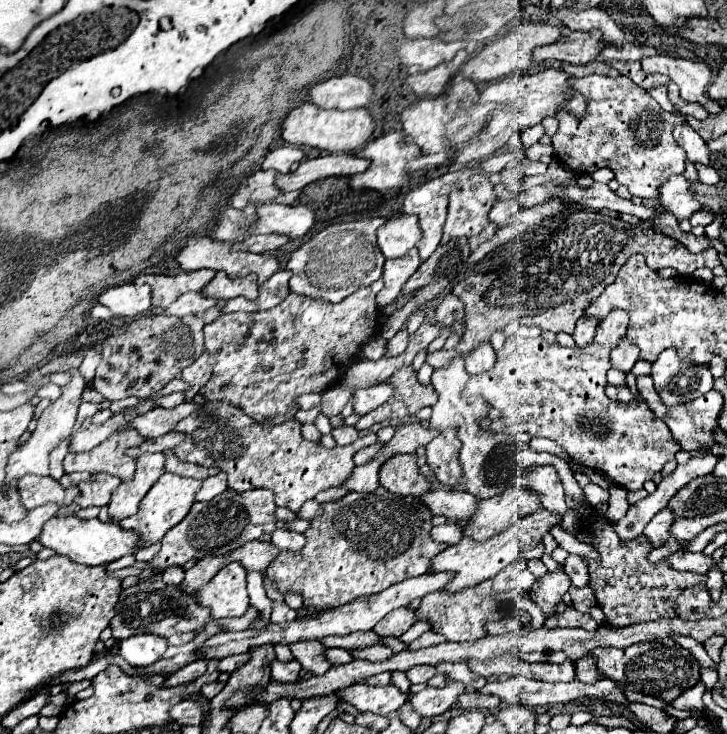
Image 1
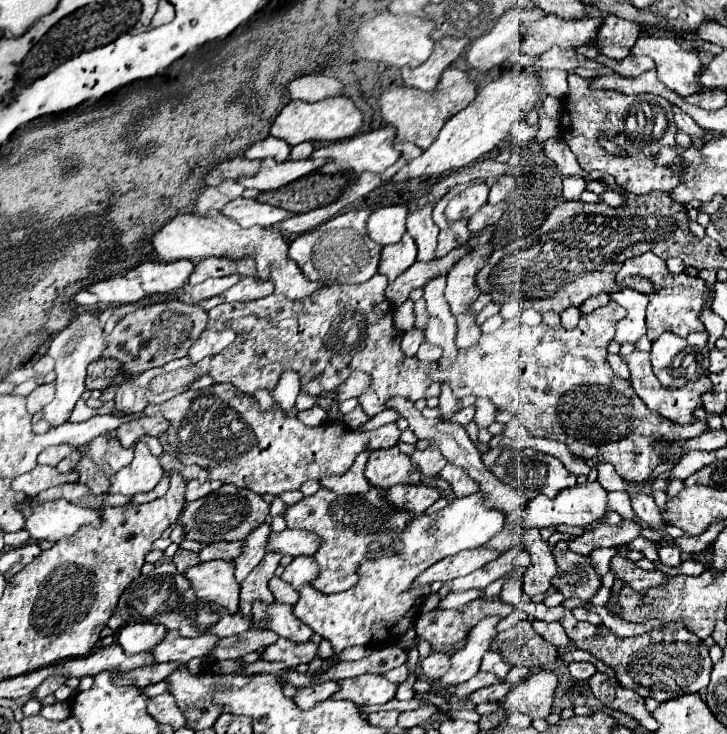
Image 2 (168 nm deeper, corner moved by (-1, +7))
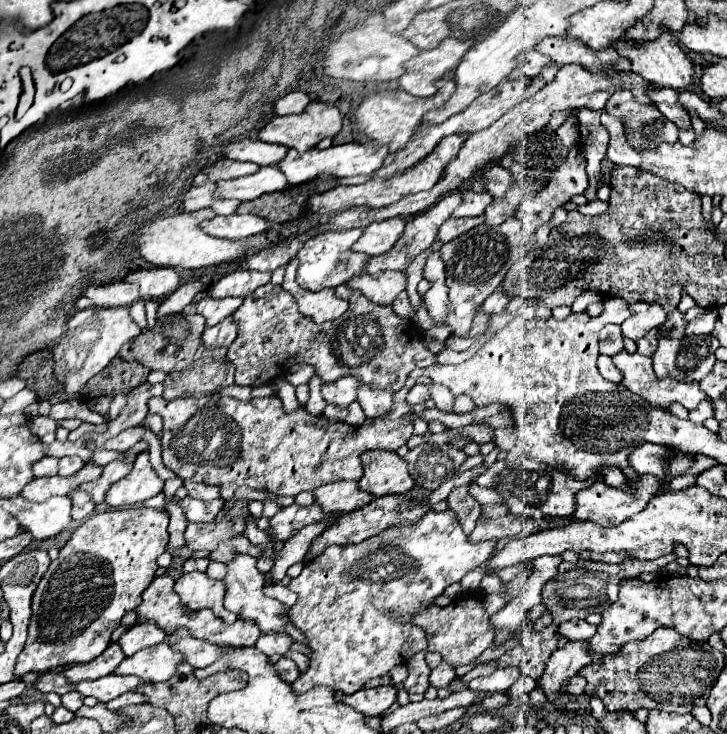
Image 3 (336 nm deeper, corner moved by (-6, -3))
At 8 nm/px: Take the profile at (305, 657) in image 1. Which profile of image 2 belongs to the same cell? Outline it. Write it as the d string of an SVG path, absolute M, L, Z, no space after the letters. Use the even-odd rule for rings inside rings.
M253 604L253 616L255 616L255 622L259 624L259 620L267 618L269 624L267 628L277 632L279 636L287 638L287 640L293 640L297 644L301 642L309 642L311 638L311 628L307 628L303 622L299 622L293 614L293 608L287 606L287 604L271 604L271 606L265 606L265 604Z

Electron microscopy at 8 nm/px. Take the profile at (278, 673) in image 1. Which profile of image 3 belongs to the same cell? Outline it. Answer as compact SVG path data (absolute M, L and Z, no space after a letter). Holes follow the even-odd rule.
M286 632L278 634L260 634L256 648L262 650L266 656L284 656L290 650L292 638Z

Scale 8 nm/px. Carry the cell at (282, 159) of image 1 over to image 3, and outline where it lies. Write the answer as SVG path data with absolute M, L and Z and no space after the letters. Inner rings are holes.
M262 140L232 142L224 150L226 158L254 162L258 166L270 166L274 162L280 162L280 158L284 158L286 152L288 152L288 148L284 148L280 144L268 144L268 142L262 142Z

